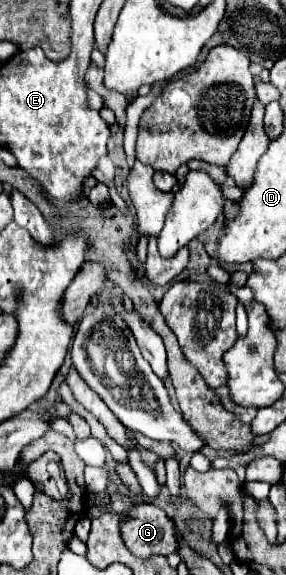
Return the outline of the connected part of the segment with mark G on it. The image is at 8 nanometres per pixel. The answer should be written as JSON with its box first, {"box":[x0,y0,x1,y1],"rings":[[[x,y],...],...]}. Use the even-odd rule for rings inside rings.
{"box":[121,503,177,559],"rings":[[[135,503],[131,509],[123,511],[121,517],[121,539],[127,545],[127,549],[139,559],[177,553],[173,521],[157,505]]]}

